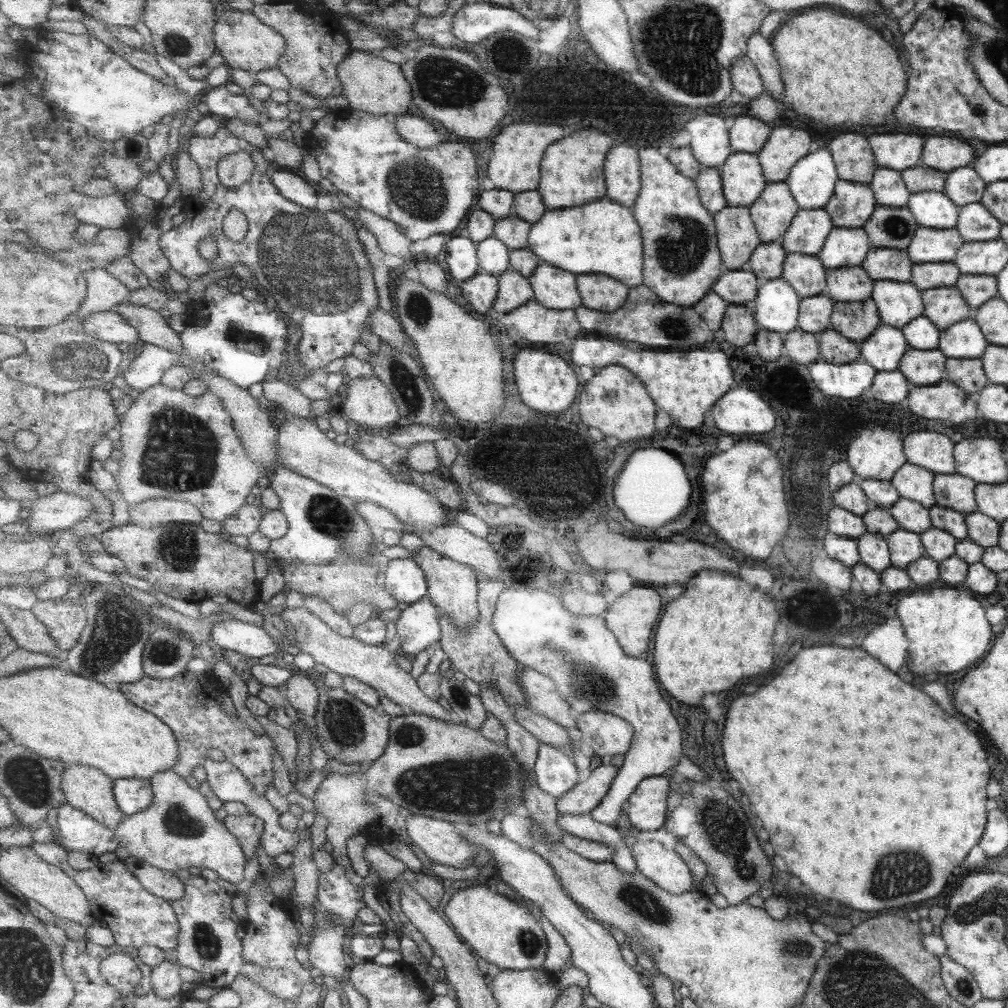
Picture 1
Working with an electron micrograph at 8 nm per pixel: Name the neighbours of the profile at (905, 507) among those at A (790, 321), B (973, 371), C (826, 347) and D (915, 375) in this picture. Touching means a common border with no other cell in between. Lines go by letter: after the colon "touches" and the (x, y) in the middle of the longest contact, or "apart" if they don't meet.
A: apart
B: apart
C: apart
D: apart

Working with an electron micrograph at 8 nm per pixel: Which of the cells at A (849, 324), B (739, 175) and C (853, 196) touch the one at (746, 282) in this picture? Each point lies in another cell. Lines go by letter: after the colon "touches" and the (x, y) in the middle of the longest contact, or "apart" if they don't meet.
A: apart
B: apart
C: apart

